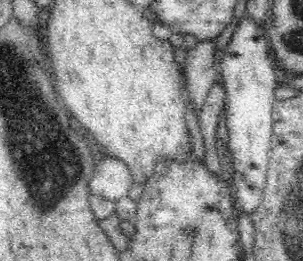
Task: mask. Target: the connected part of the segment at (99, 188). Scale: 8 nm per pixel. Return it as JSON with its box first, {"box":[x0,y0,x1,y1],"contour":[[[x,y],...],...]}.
{"box":[88,156,132,203],"contour":[[[106,156],[94,166],[88,181],[88,192],[91,196],[100,196],[116,203],[122,197],[127,197],[132,184],[128,166],[116,158]]]}

